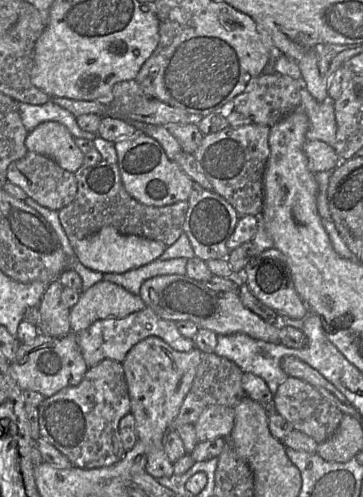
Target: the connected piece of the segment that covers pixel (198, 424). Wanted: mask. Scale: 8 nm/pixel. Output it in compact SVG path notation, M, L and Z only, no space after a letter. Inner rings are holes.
M209 406L194 423L198 442L226 438L230 436L234 426L234 407Z

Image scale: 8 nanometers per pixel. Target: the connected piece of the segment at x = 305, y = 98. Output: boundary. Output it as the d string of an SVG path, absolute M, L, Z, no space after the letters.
M301 81L301 109L309 117L309 129L306 133L307 140L323 141L334 146L336 141L336 119L334 100L327 98L324 101L315 100L308 90L302 86Z

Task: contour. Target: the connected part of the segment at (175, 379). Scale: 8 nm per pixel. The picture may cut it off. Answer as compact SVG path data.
M149 336L135 344L122 362L137 438L146 446L145 471L155 479L174 474L173 463L164 451L164 441L184 398L191 390L202 355L197 347L180 352L161 338Z

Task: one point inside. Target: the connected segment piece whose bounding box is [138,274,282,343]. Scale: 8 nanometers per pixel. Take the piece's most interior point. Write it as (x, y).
(174, 297)

